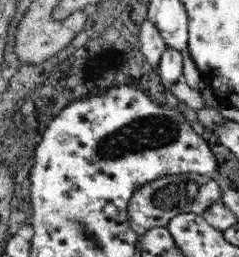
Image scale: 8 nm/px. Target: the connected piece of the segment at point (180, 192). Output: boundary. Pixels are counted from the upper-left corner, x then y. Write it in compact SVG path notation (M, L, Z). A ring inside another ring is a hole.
M186 173L174 176L165 176L147 182L135 190L127 208L129 225L139 234L146 234L156 227L166 227L174 215L195 212L202 214L212 204L219 203L220 188L210 177L196 173Z

